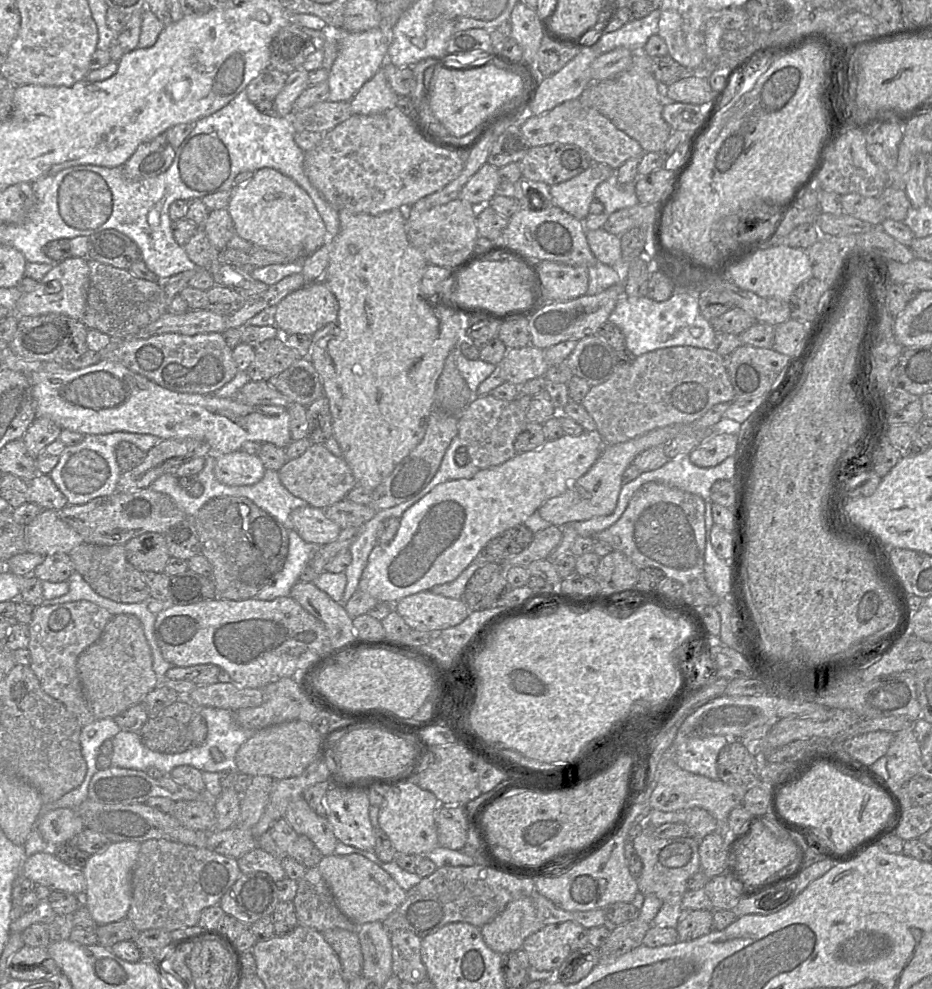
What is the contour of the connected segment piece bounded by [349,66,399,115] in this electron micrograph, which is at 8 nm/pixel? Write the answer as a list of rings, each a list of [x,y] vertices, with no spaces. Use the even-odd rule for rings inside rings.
[[[383,66],[349,101],[353,114],[374,115],[396,106],[399,96],[391,89]]]

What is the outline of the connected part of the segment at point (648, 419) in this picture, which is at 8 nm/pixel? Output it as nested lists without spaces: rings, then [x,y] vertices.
[[[678,346],[645,353],[629,365],[616,365],[608,380],[590,387],[581,404],[594,420],[604,444],[613,445],[673,424],[694,424],[713,406],[731,403],[734,399],[735,392],[726,371],[726,357],[716,351]]]

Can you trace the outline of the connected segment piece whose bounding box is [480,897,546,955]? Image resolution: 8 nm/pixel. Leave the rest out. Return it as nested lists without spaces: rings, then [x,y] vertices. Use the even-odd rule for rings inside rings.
[[[524,897],[509,903],[480,930],[491,950],[506,955],[522,949],[525,939],[544,926],[538,919],[532,899]]]

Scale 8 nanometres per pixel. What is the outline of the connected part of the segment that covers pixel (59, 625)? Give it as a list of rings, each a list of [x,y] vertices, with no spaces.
[[[85,600],[54,605],[39,605],[34,608],[33,618],[28,624],[30,641],[30,668],[37,676],[41,689],[52,698],[60,701],[85,727],[95,721],[85,699],[77,671],[80,654],[95,643],[105,625],[113,617],[106,609]]]

